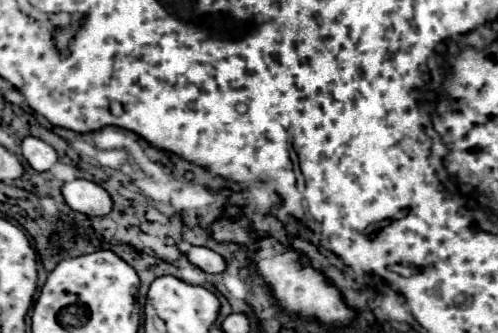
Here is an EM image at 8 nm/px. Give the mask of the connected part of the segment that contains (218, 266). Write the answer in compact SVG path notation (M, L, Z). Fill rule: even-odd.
M189 246L187 248L187 258L199 266L201 270L209 272L209 274L221 274L227 270L227 262L221 254L213 252L211 248L197 248L197 246Z

